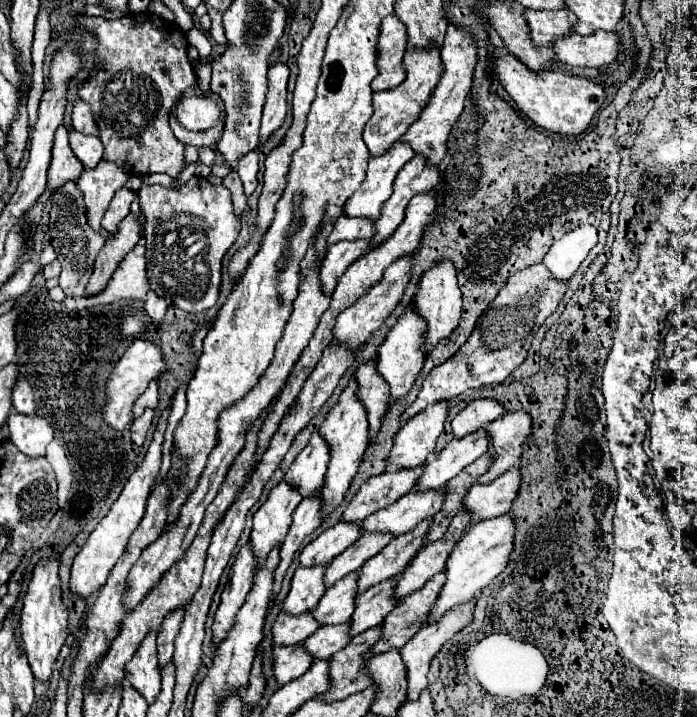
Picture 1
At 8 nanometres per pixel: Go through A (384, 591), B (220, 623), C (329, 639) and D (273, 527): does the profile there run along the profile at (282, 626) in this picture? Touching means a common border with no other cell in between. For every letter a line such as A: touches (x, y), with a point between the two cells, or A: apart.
A: apart
B: apart
C: touches (311, 633)
D: apart

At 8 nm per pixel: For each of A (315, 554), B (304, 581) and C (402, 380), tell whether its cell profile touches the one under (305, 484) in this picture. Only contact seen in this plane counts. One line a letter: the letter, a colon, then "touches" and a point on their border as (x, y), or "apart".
A: apart
B: apart
C: apart

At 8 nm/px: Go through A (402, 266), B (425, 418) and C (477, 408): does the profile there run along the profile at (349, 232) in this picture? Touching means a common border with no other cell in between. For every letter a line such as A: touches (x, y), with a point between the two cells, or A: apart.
A: apart
B: apart
C: apart

